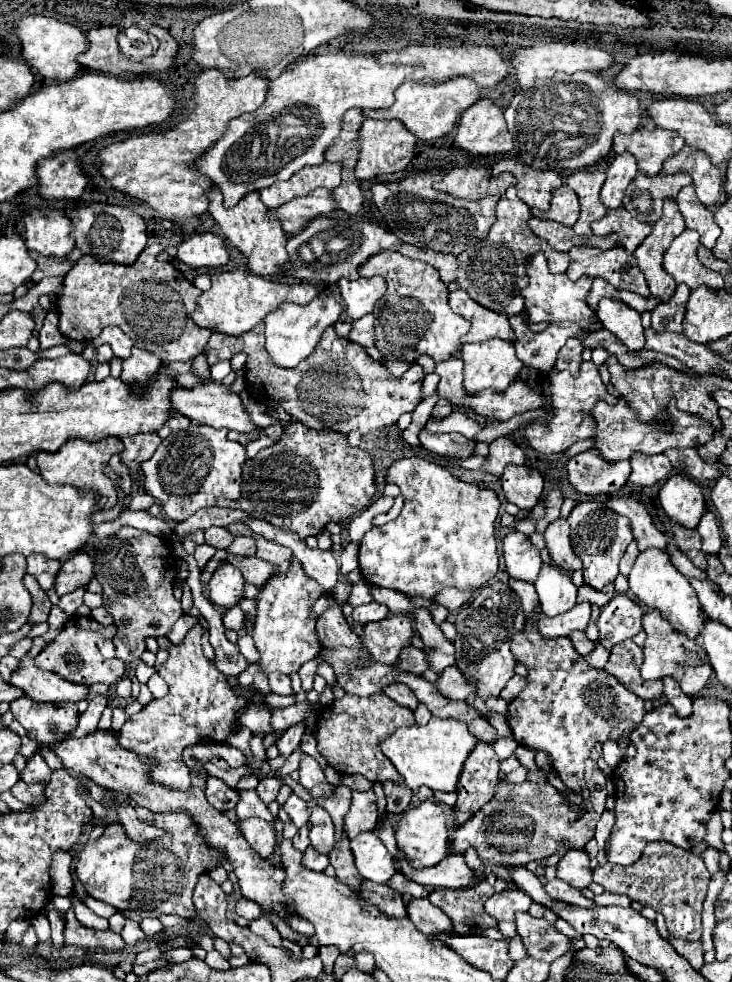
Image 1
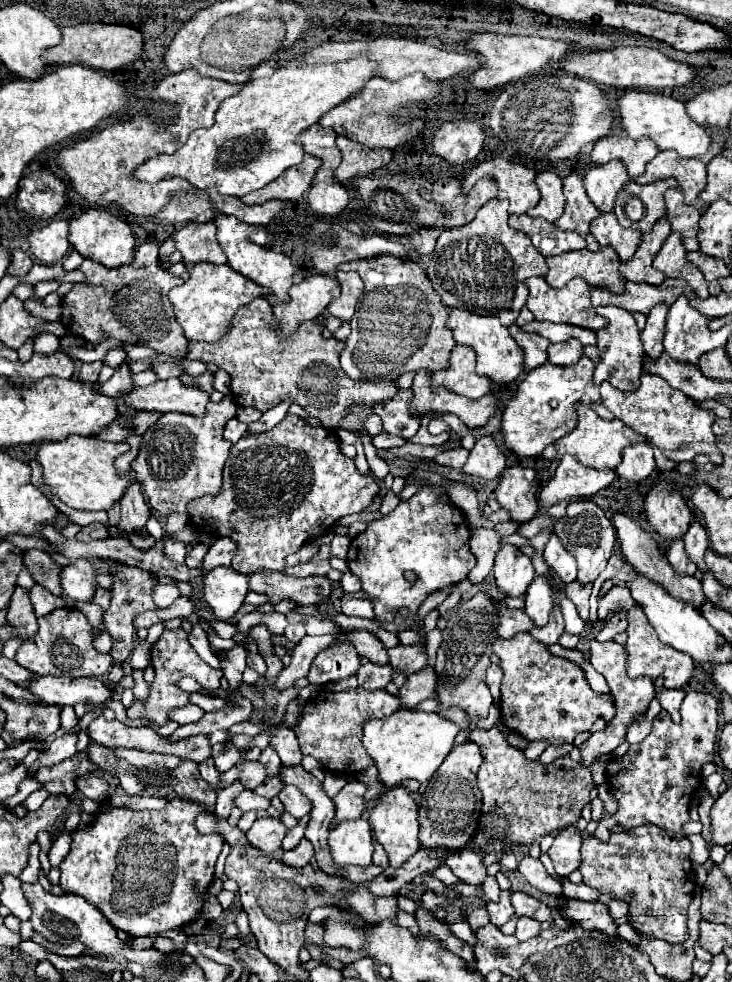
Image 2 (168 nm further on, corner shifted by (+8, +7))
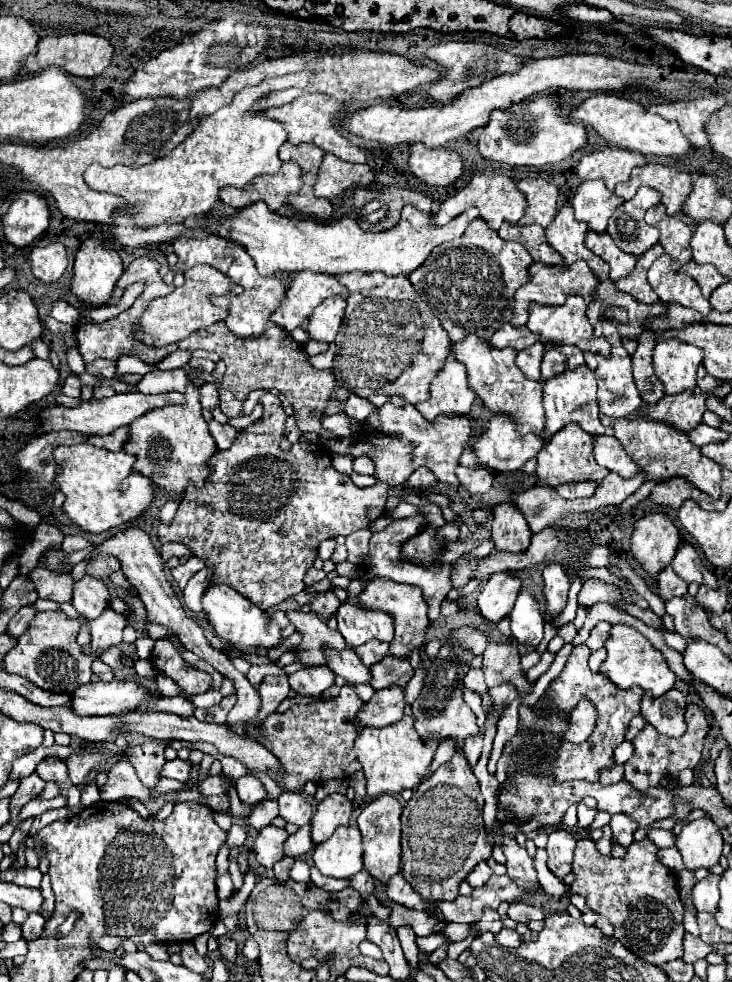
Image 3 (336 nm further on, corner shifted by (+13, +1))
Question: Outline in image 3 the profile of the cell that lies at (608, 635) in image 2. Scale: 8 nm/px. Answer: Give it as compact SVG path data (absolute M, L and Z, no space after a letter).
M598 622L598 624L592 628L590 638L586 640L586 646L588 646L592 652L598 650L598 648L602 648L602 646L608 642L608 638L610 638L610 630L612 630L612 624L608 624L608 622Z

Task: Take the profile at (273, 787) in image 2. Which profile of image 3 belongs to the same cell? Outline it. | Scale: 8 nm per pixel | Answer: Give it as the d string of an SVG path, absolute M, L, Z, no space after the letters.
M264 798L262 802L258 802L248 818L248 822L260 830L262 826L268 826L274 818L278 816L278 802L276 800L270 800L270 798Z

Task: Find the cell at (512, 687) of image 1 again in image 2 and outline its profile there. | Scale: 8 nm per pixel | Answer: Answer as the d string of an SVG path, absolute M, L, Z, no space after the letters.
M491 664L487 668L487 674L485 674L485 684L489 686L489 690L491 690L491 694L493 694L495 700L499 700L499 696L501 696L501 692L499 692L501 678L503 678L503 670L497 664Z

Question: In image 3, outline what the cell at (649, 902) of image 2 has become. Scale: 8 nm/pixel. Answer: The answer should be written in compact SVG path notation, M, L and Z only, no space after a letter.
M582 838L576 844L576 852L574 852L574 864L572 864L572 872L574 872L574 882L570 884L570 892L572 894L580 894L588 900L588 908L602 914L604 918L610 920L610 924L614 926L614 936L628 946L628 950L632 950L638 958L642 958L644 962L650 962L654 966L666 964L670 960L676 960L682 956L682 936L684 936L684 928L682 928L682 902L680 902L680 892L678 892L678 880L674 876L674 872L664 866L658 860L658 846L644 838L638 842L632 842L626 848L626 856L624 858L614 858L614 856L604 856L598 848L596 842L590 838Z

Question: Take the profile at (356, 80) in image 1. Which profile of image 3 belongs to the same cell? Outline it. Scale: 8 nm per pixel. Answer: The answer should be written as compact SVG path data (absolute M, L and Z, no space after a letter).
M304 72L288 74L282 78L264 80L258 86L250 86L240 90L234 100L214 114L202 118L196 130L178 144L168 156L160 160L152 160L140 168L130 166L90 166L84 174L88 186L94 190L104 190L112 194L120 194L128 200L130 206L142 206L136 214L138 226L152 226L164 222L182 222L190 216L202 216L212 210L216 202L220 202L220 190L226 186L246 188L254 182L254 178L262 174L276 174L282 168L282 160L278 158L280 146L288 140L282 122L266 118L266 110L256 110L254 106L270 92L280 92L286 88L306 84Z

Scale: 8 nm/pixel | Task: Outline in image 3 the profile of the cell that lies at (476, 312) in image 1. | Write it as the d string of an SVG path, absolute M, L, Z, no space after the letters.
M468 334L464 340L450 344L450 354L458 358L468 370L470 388L482 398L482 402L492 412L504 412L516 418L516 424L522 428L520 434L528 430L544 430L546 414L542 406L542 390L540 382L528 380L516 366L516 350L514 348L492 348L488 342L480 340L476 334Z

